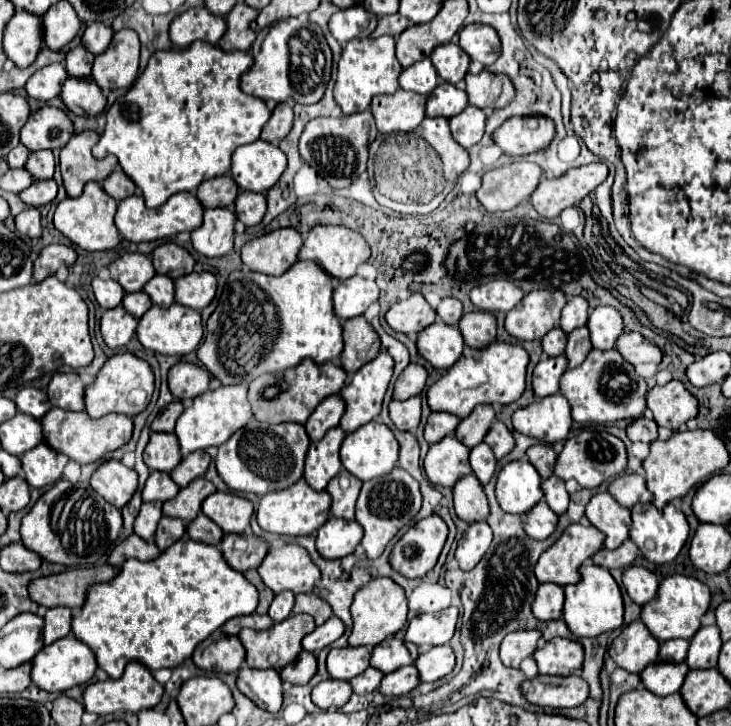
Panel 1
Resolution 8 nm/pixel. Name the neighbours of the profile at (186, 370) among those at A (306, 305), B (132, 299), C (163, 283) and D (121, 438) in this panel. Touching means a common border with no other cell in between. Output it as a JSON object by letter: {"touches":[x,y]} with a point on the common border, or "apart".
{"A":{"touches":[207,370]},"B":"apart","C":"apart","D":"apart"}

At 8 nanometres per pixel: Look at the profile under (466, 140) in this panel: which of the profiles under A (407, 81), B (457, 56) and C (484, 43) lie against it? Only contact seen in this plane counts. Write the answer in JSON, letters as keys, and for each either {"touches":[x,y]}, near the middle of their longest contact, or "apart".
{"A":"apart","B":"apart","C":"apart"}

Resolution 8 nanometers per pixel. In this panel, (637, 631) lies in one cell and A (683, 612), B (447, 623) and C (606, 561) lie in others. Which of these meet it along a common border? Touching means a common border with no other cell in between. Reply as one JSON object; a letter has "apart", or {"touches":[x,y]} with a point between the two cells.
{"A":{"touches":[649,630]},"B":"apart","C":"apart"}

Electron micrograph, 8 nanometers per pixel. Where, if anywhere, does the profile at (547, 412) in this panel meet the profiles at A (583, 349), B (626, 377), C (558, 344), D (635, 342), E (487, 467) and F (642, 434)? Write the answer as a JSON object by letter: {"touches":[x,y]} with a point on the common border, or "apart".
{"A":"apart","B":{"touches":[568,404]},"C":"apart","D":"apart","E":"apart","F":"apart"}

